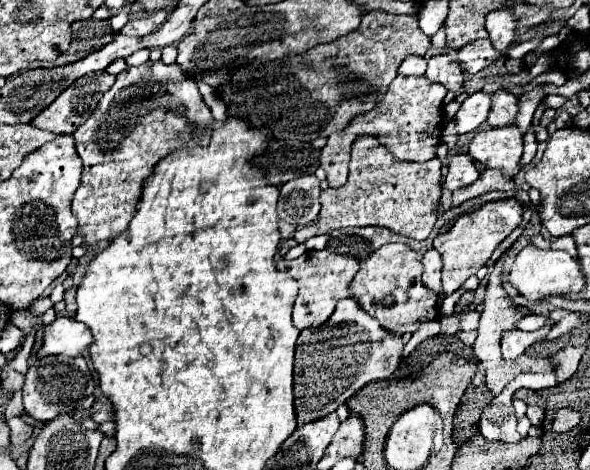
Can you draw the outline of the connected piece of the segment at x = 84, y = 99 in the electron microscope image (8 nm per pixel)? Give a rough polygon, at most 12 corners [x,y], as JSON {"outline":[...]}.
{"outline":[[116,75],[80,77],[32,125],[74,133]]}

